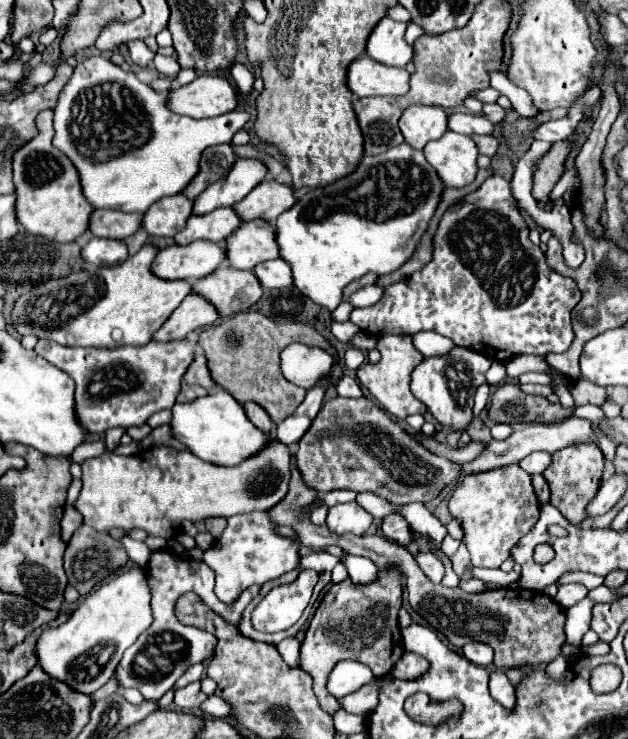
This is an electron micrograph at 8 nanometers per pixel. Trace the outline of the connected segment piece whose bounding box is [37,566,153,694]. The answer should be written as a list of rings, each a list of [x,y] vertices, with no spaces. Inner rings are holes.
[[[139,566],[119,574],[115,580],[111,580],[105,586],[87,594],[87,598],[73,610],[73,614],[69,616],[69,620],[65,624],[61,624],[57,628],[49,628],[41,634],[41,638],[37,640],[39,666],[45,668],[45,672],[49,672],[49,676],[67,682],[69,686],[77,688],[79,692],[93,694],[97,688],[101,688],[113,676],[123,652],[139,638],[141,632],[145,632],[151,626],[153,614],[151,614],[149,602],[151,602],[151,588],[147,584],[145,572]],[[103,640],[111,642],[115,646],[113,654],[107,648],[109,644],[105,644],[103,650],[97,648],[103,644]]]

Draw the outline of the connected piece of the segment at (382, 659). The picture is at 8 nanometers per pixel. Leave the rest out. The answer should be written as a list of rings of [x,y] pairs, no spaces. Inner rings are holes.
[[[381,572],[381,580],[367,586],[343,580],[339,584],[333,584],[323,596],[315,616],[311,618],[305,640],[301,642],[299,666],[311,674],[313,690],[321,700],[325,712],[333,714],[337,708],[341,708],[338,699],[333,698],[326,688],[327,674],[337,662],[355,660],[369,666],[375,676],[387,676],[395,662],[403,656],[401,632],[397,622],[397,612],[401,608],[399,580],[399,572]]]

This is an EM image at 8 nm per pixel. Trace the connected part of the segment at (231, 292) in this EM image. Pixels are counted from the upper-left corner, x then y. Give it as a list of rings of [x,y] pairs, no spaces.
[[[221,264],[217,272],[197,280],[193,290],[213,302],[223,318],[247,310],[263,296],[263,288],[253,272],[237,270],[229,264]]]

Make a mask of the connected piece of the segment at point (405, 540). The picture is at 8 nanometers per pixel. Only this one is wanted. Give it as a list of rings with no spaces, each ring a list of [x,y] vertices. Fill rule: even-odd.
[[[391,514],[383,520],[383,534],[401,546],[409,546],[415,538],[407,520],[403,520],[403,516],[399,516],[399,514]]]

